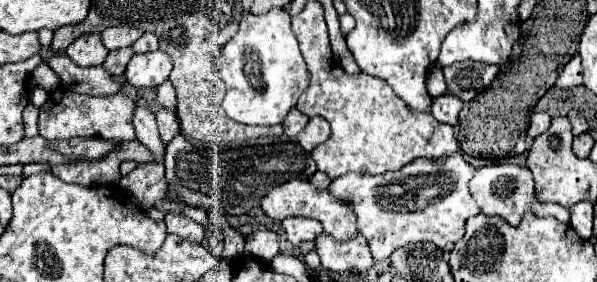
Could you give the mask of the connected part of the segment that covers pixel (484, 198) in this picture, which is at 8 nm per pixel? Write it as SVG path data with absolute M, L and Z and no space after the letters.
M491 164L491 166L481 166L477 170L477 174L473 176L473 180L469 182L469 190L473 200L479 204L483 214L489 216L501 216L505 218L511 226L519 226L523 212L533 210L537 216L553 216L559 218L559 222L569 222L569 212L559 206L559 204L543 204L537 202L535 198L535 180L529 168L521 168L517 164Z

